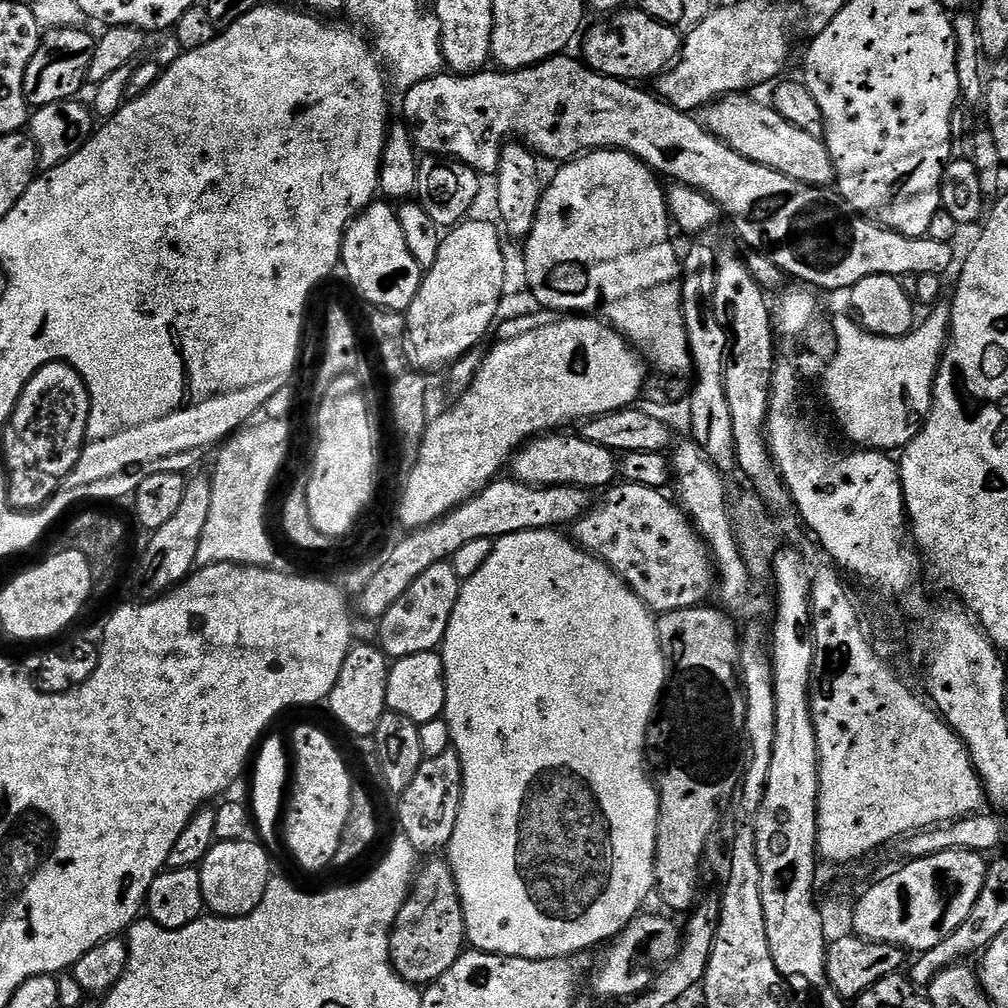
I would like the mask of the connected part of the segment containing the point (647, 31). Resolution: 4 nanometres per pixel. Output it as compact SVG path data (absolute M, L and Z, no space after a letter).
M621 10L609 15L605 24L596 24L588 32L588 37L584 40L583 63L587 64L593 72L601 72L604 76L612 76L616 80L625 82L644 82L659 77L679 57L680 45L682 43L681 33L676 33L677 29L670 24L663 24L655 20L650 14L639 10Z

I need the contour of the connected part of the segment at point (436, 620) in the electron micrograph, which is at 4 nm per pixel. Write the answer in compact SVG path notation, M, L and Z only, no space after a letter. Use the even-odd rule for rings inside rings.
M445 562L430 566L422 578L418 578L386 610L386 614L379 621L380 640L379 647L393 661L406 658L410 654L422 654L423 652L437 651L444 643L446 626L450 622L450 614L454 614L454 606L460 597L461 586L460 575L453 570L451 563Z

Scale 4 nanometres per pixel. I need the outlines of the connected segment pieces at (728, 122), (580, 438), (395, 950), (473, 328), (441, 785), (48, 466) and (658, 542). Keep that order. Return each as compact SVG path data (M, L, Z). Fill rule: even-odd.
M733 94L716 101L714 135L747 160L770 170L778 170L778 174L786 174L786 178L794 178L816 188L831 185L836 179L836 171L823 139L814 134L806 134L806 130L794 126L794 122L782 118L782 114L778 114L775 108L767 103L759 104L748 96L751 95Z
M556 430L527 441L510 461L511 475L523 484L532 484L535 488L574 486L604 490L617 483L617 453L606 446L598 446L598 442L590 442L583 434L563 436L564 434L563 431Z
M444 858L429 860L432 861L425 868L423 865L417 871L408 901L396 916L390 937L392 968L406 982L417 986L427 986L442 978L466 948L464 910L452 867Z
M465 219L443 233L434 266L423 273L418 294L410 302L407 347L410 360L420 368L443 368L462 359L497 323L500 299L504 296L504 275L508 264L500 245L502 232L488 220Z
M449 750L446 754L438 754L438 758L426 758L422 762L422 766L418 766L418 774L414 776L414 782L410 782L410 786L402 793L399 793L398 800L400 800L400 829L399 831L410 842L410 846L416 848L417 853L424 854L424 852L432 852L428 854L436 854L439 850L447 849L450 838L454 838L454 826L458 826L458 814L460 813L460 807L462 806L462 790L464 789L464 770L462 768L462 762L460 761L460 755L454 750Z
M57 362L40 368L30 378L16 399L16 409L12 412L11 420L40 456L42 468L50 474L62 474L66 470L72 472L80 463L80 453L84 450L90 432L91 415L92 398L84 380L70 365Z
M620 482L603 493L608 504L602 505L601 508L593 507L574 525L575 543L585 552L603 560L617 576L621 576L632 587L640 601L656 614L683 608L699 608L718 584L718 569L707 542L679 503L675 499L667 500L664 495L658 488Z

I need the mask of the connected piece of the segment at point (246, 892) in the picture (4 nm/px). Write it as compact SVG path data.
M255 839L247 840L222 840L212 845L212 849L206 854L204 861L199 864L200 881L202 882L202 894L204 906L209 913L217 916L249 916L262 902L266 894L266 886L274 869L268 861L268 852L260 844L255 844Z

